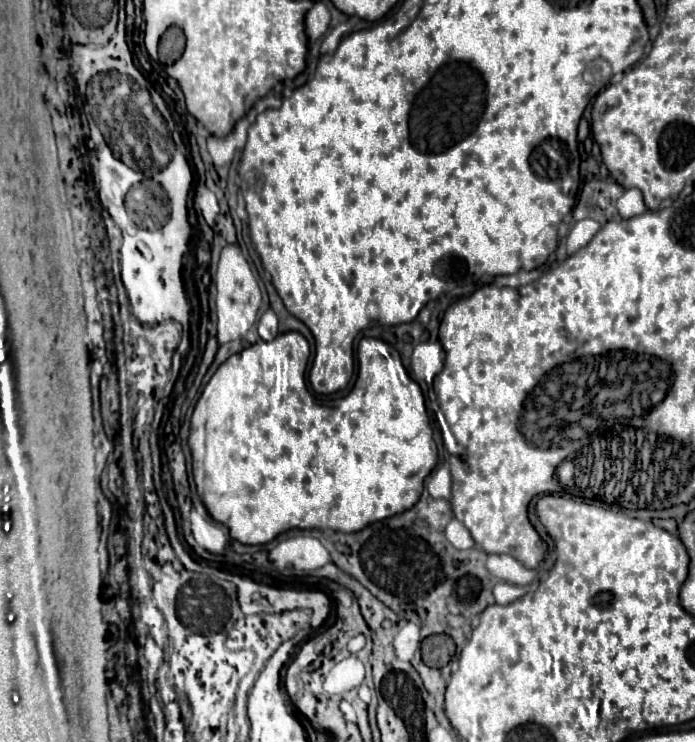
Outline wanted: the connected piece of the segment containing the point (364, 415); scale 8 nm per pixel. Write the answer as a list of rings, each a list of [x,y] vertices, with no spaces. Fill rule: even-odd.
[[[299,332],[279,334],[271,342],[259,340],[253,346],[245,348],[243,352],[233,354],[229,360],[225,360],[219,366],[219,370],[213,374],[213,378],[205,386],[191,417],[188,438],[194,481],[197,493],[203,500],[207,512],[211,512],[211,518],[221,522],[221,524],[227,524],[231,536],[235,540],[239,540],[241,544],[265,544],[265,542],[271,542],[277,534],[287,532],[291,528],[301,528],[301,530],[305,530],[305,528],[317,528],[317,530],[331,528],[331,530],[341,530],[341,532],[357,532],[357,530],[369,526],[371,522],[405,512],[407,508],[411,508],[419,500],[419,496],[423,492],[423,482],[437,464],[437,446],[433,442],[433,430],[431,430],[431,424],[427,418],[421,388],[415,380],[409,378],[407,370],[401,364],[397,350],[393,350],[383,340],[363,338],[359,342],[359,348],[357,348],[357,358],[359,358],[357,380],[351,392],[342,398],[338,402],[338,406],[335,407],[317,404],[315,398],[307,390],[305,370],[307,360],[309,360],[309,342]],[[200,451],[203,453],[202,458],[198,456]]]

